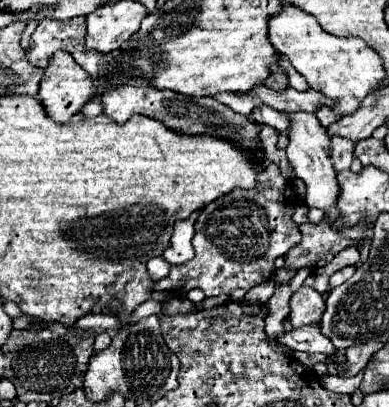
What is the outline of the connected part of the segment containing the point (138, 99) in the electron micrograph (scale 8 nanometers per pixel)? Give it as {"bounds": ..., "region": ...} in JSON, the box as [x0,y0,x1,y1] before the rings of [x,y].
{"bounds":[101,85,259,153],"region":[[[123,85],[115,87],[107,93],[101,95],[101,105],[103,105],[103,115],[113,119],[115,123],[125,123],[131,115],[147,115],[151,119],[161,121],[173,131],[179,133],[205,133],[205,135],[215,135],[215,137],[225,137],[241,147],[247,147],[255,153],[259,147],[259,127],[251,123],[247,115],[239,115],[225,107],[223,103],[215,101],[213,97],[183,97],[181,93],[173,93],[167,89],[153,89],[151,85]]]}

